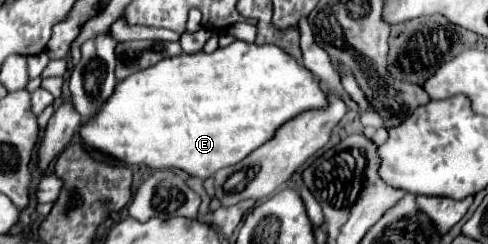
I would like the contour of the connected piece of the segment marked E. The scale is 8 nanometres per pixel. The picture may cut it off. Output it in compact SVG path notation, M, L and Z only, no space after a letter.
M237 40L211 54L195 52L165 58L157 62L157 66L149 66L149 70L141 70L121 80L109 102L105 102L89 122L81 124L79 136L87 148L93 148L125 166L143 164L155 170L179 168L205 180L217 170L241 162L263 142L273 138L281 124L303 110L325 106L327 98L319 82L303 64L293 60L293 56L271 44L255 46Z

